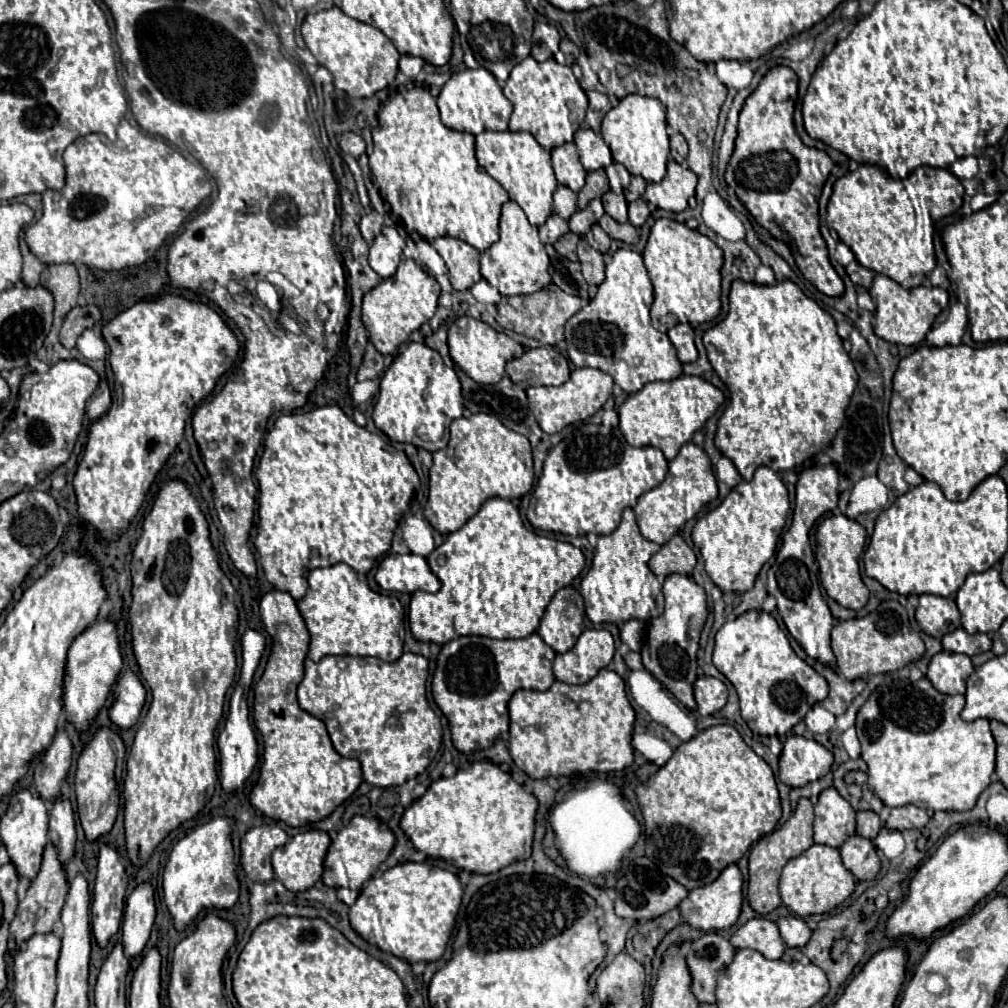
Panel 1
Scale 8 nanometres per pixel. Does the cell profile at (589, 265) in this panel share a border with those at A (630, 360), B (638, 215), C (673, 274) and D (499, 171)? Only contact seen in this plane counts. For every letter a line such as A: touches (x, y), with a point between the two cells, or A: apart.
A: touches (605, 273)
B: apart
C: apart
D: apart

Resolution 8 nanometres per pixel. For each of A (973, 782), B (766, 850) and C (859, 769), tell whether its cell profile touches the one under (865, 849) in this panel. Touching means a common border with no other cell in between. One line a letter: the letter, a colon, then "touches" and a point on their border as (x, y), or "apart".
A: apart
B: apart
C: apart

